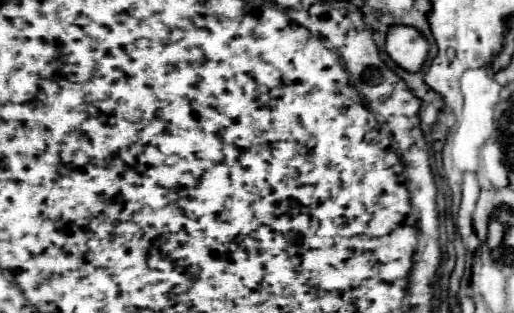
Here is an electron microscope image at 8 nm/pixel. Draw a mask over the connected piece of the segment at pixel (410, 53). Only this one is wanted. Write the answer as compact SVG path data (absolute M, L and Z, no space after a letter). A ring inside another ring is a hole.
M394 25L386 37L386 53L404 71L418 71L428 55L428 41L406 25Z

